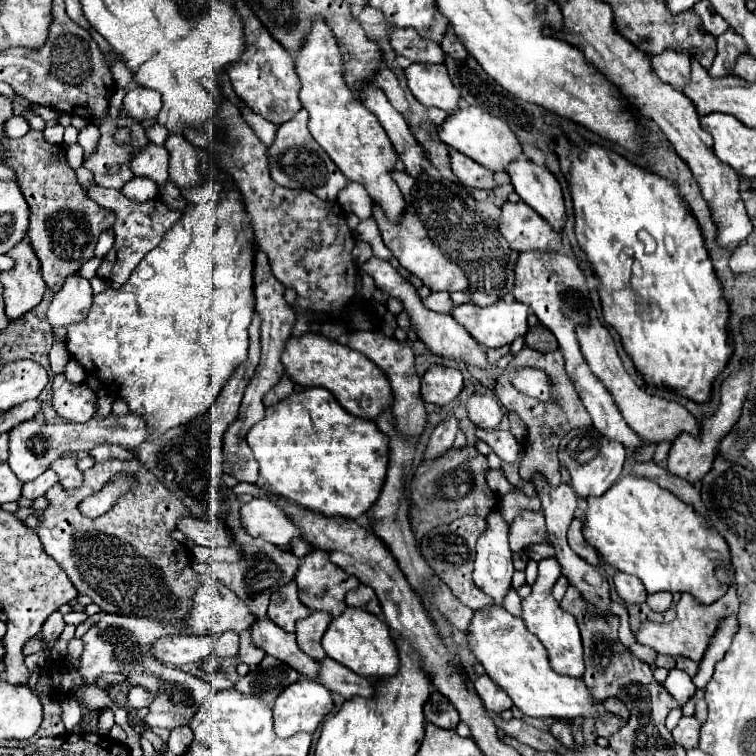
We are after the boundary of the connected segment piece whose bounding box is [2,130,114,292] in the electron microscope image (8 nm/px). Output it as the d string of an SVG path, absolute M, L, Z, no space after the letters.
M30 130L22 138L2 140L10 150L4 164L12 166L20 190L30 206L30 244L40 260L40 272L46 286L58 292L70 274L76 274L84 262L94 256L100 232L112 228L114 214L86 198L84 188L76 180L76 172L66 162L62 144L48 144L42 132Z

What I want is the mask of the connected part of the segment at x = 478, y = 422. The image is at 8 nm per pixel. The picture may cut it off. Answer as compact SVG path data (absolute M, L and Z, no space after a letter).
M472 394L466 400L468 418L478 428L496 428L500 424L500 406L498 400L488 394Z

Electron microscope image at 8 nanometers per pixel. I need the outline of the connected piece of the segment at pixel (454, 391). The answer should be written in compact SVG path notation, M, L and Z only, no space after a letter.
M432 366L422 376L422 398L436 406L452 402L462 390L462 374L456 368Z

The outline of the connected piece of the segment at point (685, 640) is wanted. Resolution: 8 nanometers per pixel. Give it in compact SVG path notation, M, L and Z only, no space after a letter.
M735 584L730 585L730 590L726 592L726 596L722 596L720 600L716 600L710 606L700 606L700 604L692 602L692 598L688 594L682 594L680 602L676 604L676 620L672 620L668 624L646 622L646 624L642 624L640 632L636 634L636 640L640 644L654 648L658 654L684 656L684 658L690 658L694 662L702 662L702 656L710 644L710 638L716 634L720 622L726 616L732 616L736 612L738 612L738 596Z

